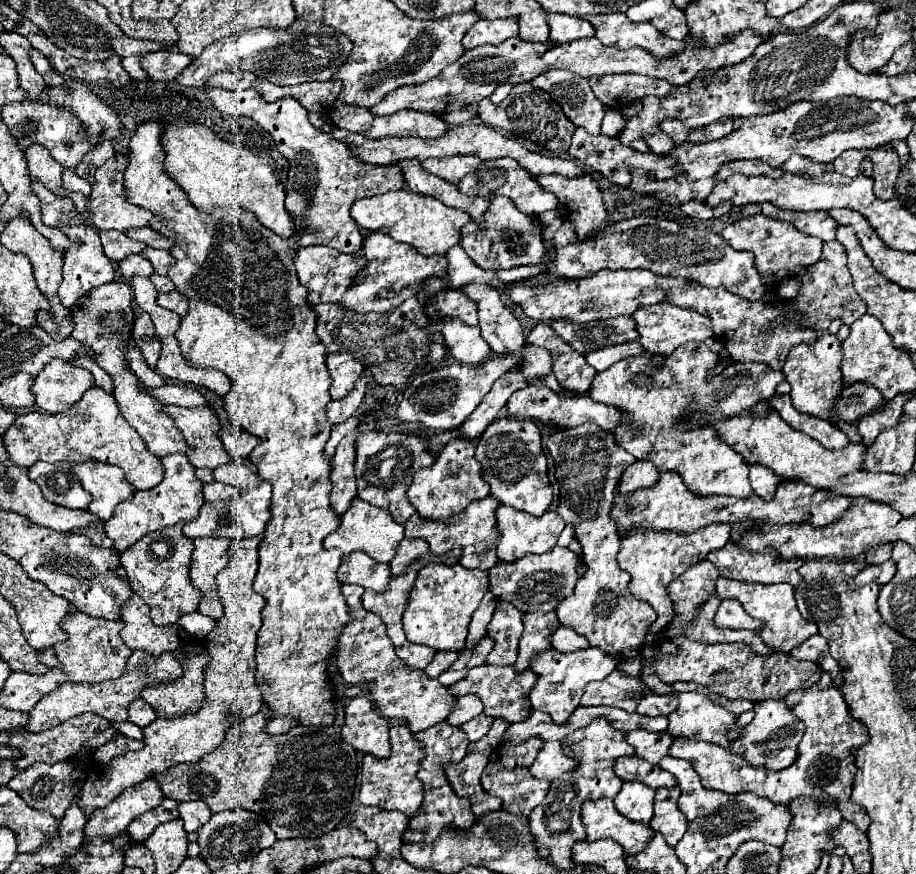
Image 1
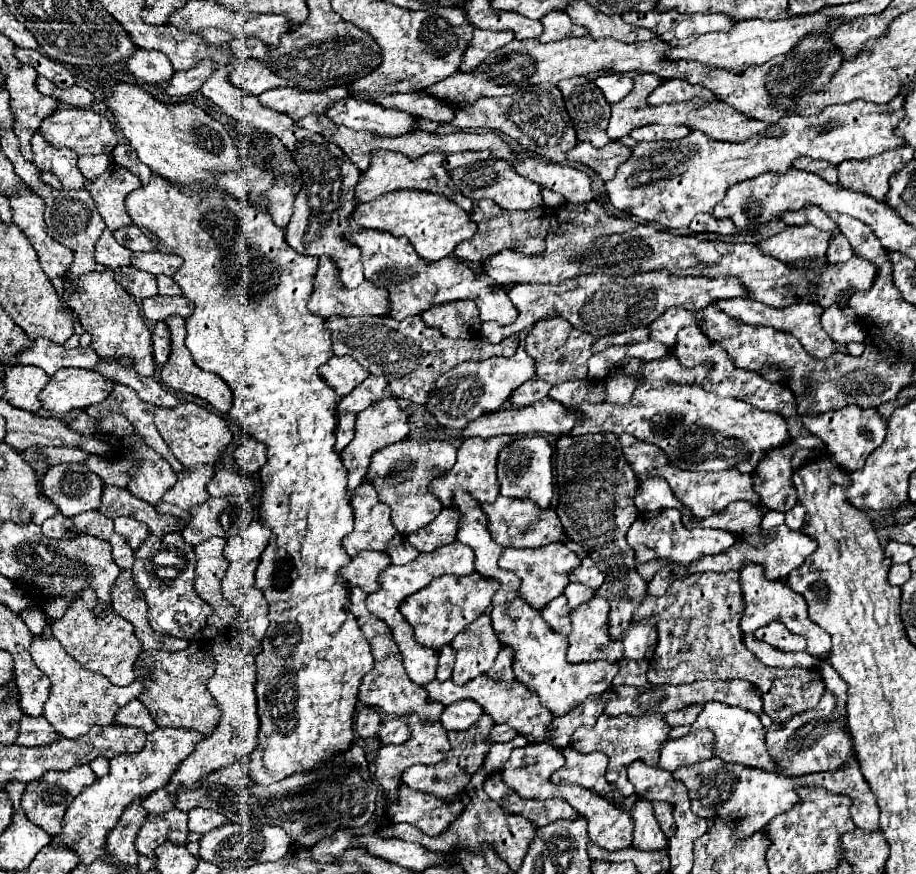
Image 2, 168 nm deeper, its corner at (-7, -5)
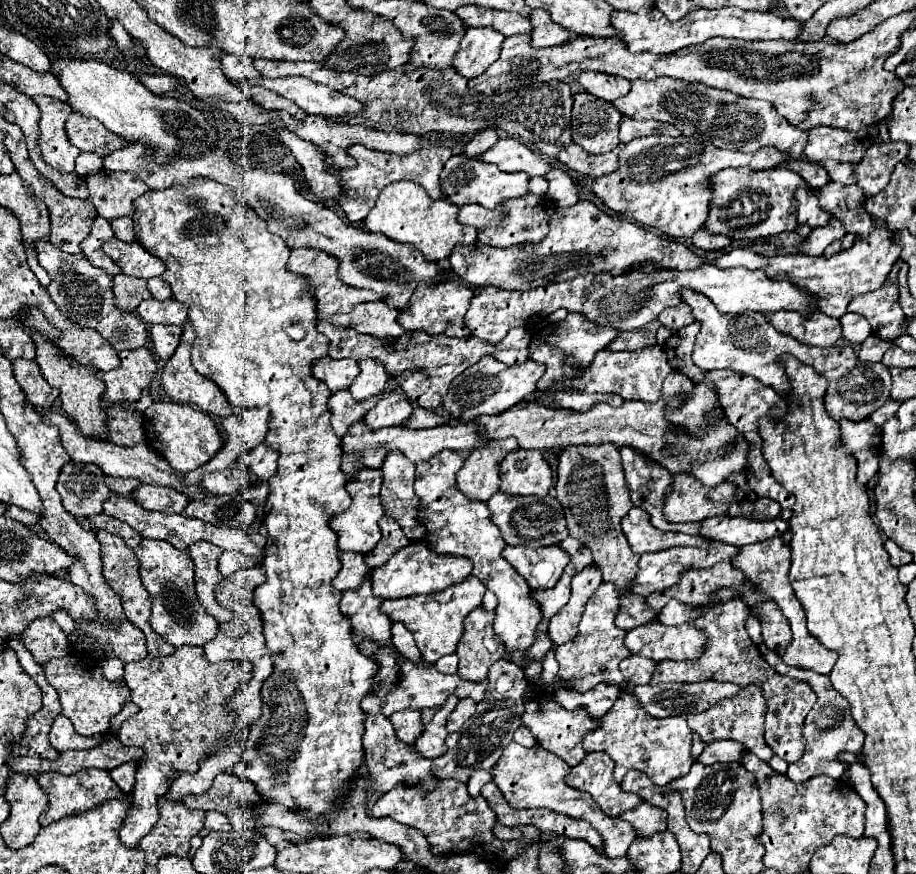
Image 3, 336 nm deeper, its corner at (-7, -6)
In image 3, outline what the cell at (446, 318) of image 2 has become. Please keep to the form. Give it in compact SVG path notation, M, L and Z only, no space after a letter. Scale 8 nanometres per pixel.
M421 282L417 284L413 296L409 298L407 308L399 312L397 322L411 332L421 330L421 332L427 332L429 336L445 334L453 338L467 338L471 332L465 326L463 318L465 318L471 298L473 298L473 290L469 290L465 284L459 284L459 282L439 282L437 286Z

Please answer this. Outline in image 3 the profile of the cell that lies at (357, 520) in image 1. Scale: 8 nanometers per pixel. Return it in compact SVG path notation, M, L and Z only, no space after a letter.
M363 468L361 472L357 472L357 476L347 480L347 492L353 502L345 512L339 512L337 516L331 518L331 528L339 536L341 550L367 554L381 540L381 528L379 528L379 518L383 516L383 508L381 508L381 500L379 500L381 484L383 484L383 472L371 470L371 468Z

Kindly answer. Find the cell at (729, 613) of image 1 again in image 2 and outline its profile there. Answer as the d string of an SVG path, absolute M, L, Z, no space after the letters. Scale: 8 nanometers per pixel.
M777 621L757 629L753 635L755 639L765 641L781 651L805 651L805 639L801 635L791 633L783 623L777 623Z

